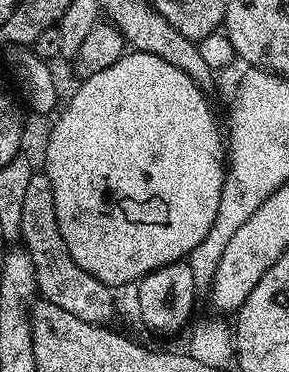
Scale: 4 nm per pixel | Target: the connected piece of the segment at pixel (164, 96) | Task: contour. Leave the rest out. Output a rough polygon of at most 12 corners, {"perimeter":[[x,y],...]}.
{"perimeter":[[130,51],[44,169],[111,287],[189,258],[228,153],[203,86]]}

